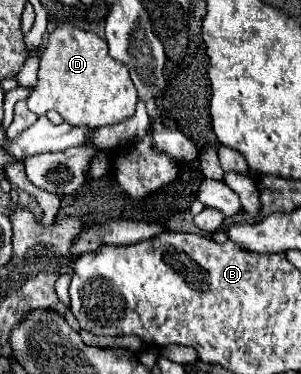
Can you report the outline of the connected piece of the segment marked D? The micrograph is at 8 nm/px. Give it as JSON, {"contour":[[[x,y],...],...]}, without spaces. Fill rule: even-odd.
{"contour":[[[60,23],[50,33],[48,45],[42,51],[38,81],[26,103],[36,115],[46,115],[54,109],[70,125],[102,127],[132,117],[136,101],[136,87],[130,79],[128,67],[110,57],[106,41],[72,23]]]}

